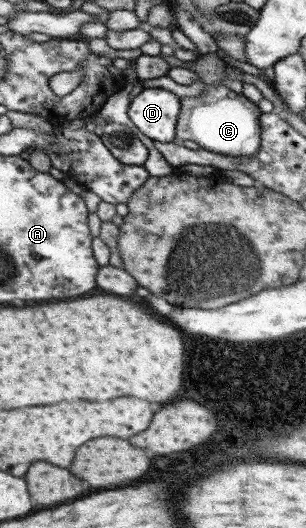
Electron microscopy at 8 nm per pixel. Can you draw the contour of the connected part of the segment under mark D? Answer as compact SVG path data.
M142 88L129 102L127 115L137 132L151 141L177 142L174 137L180 101L173 92Z

